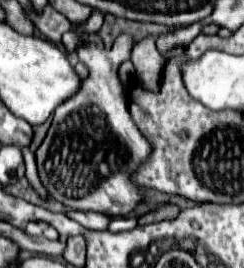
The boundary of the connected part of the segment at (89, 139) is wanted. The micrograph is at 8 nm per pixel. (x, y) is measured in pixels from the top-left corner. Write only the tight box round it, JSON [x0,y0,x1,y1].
[35,26,149,216]

